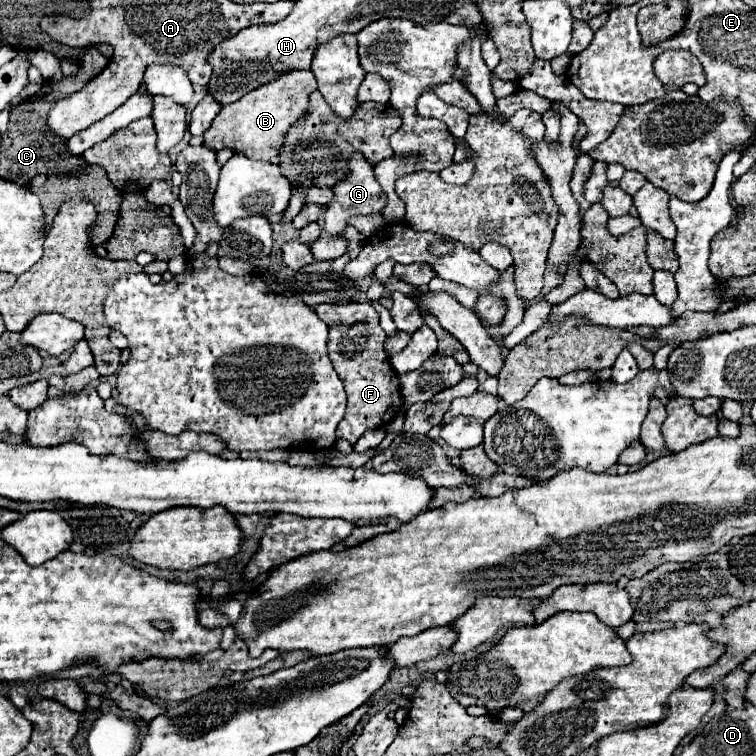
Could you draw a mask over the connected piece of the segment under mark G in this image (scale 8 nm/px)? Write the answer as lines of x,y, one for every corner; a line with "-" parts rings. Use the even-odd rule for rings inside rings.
352,153
352,159
348,161
348,173
342,181
338,181
332,187
332,193
334,193
334,197
324,211
324,231
328,235
340,235
348,225
348,217
380,213
386,205
384,191
380,189
380,183
374,177
374,167
366,161
366,157
362,153

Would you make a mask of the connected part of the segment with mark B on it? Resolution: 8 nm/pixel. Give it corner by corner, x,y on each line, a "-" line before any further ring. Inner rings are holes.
292,69
278,77
278,81
270,81
250,93
246,93
236,103
222,107
216,115
212,127
204,133
204,145
208,149
220,151
222,147
230,147
236,153
242,153
250,159
274,161
282,149
284,137
292,125
296,125
308,113
308,97
316,89
316,77
312,71

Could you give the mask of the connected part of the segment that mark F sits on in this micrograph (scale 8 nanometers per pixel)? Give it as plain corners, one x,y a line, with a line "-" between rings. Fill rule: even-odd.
348,303
348,305
318,305
318,317
328,325
328,357
344,381
348,405
346,415
338,423
336,435
340,439
350,441
352,445
364,435
368,429
386,427
402,407
400,397
400,381
392,365
388,363
390,357
384,349
386,333
378,323
378,313
370,303
-
394,381
394,387
392,387
-
394,397
394,399
392,399

